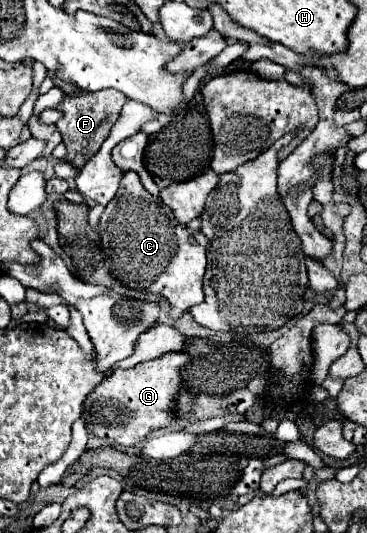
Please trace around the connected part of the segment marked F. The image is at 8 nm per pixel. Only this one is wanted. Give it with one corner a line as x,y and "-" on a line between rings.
66,96
62,100
58,110
62,110
64,116
62,116
62,120
56,122
56,128
60,130
62,140
68,148
68,160
72,160
76,166
84,166
86,154
94,154
96,150
100,150
100,146
106,140
110,128
118,120
120,110
122,110
126,100
128,98
114,98
114,104
84,104
80,96
72,96
72,98

